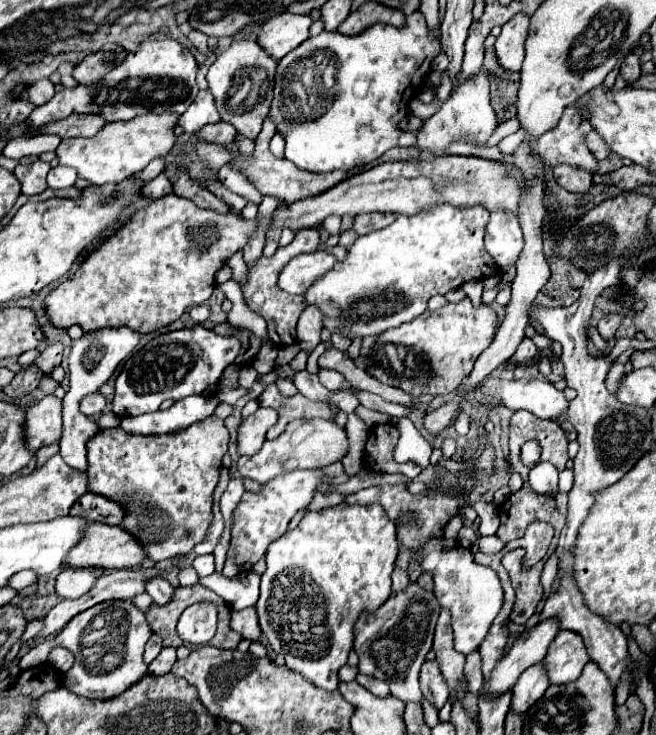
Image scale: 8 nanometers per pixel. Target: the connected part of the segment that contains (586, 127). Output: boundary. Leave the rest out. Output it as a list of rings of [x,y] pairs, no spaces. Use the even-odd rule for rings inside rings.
[[[570,106],[564,110],[558,126],[534,140],[532,146],[536,156],[542,158],[546,166],[570,164],[596,172],[598,162],[586,148],[586,134],[590,130],[590,122],[580,118],[580,110],[576,106]]]

